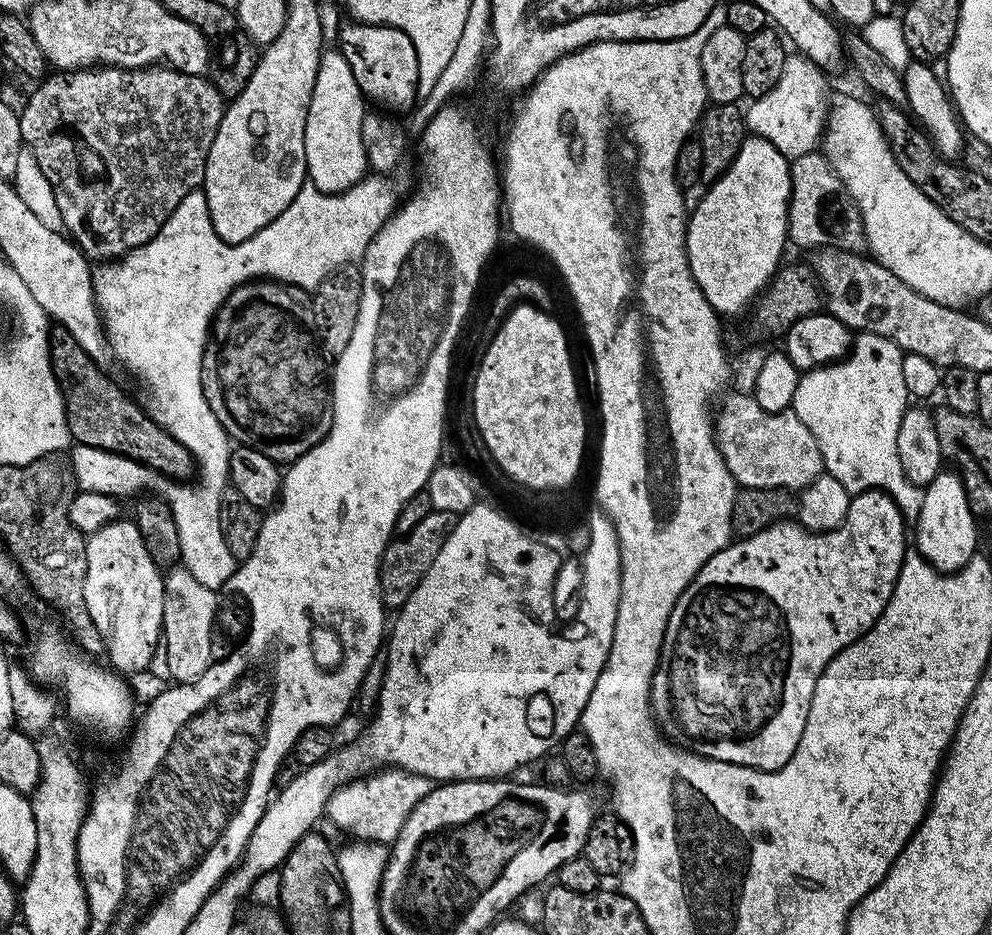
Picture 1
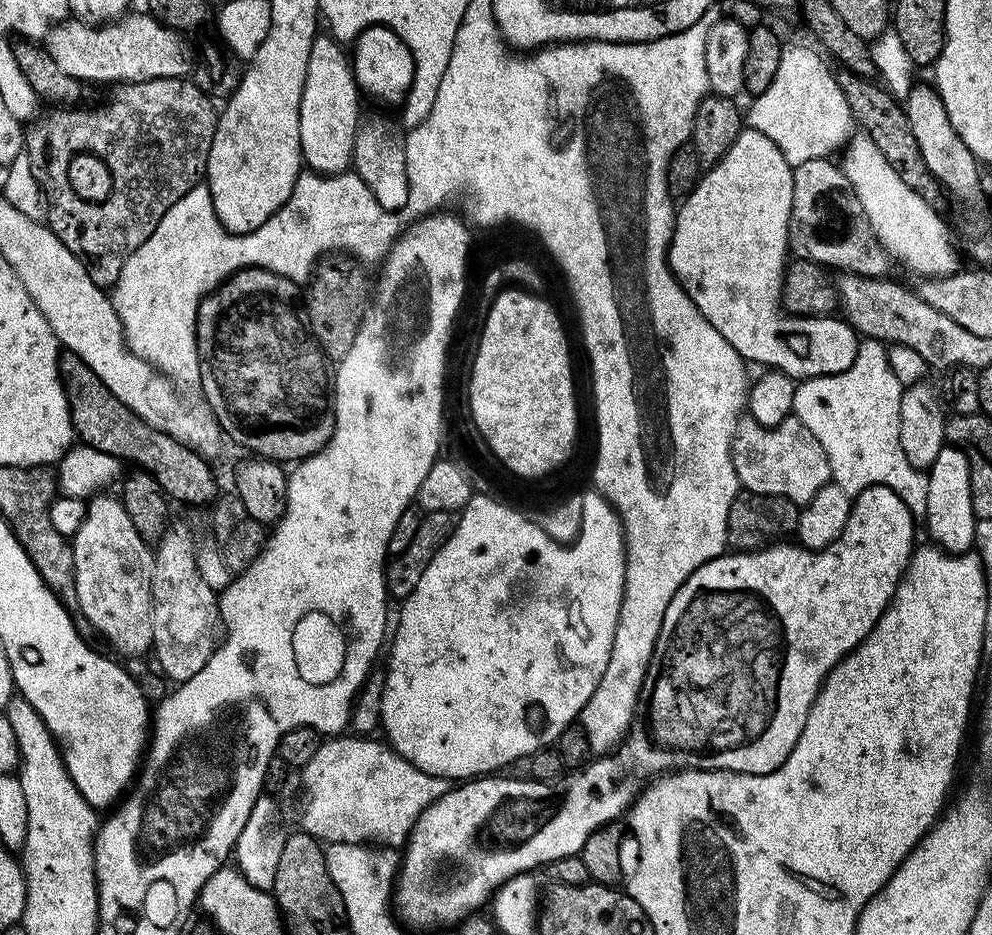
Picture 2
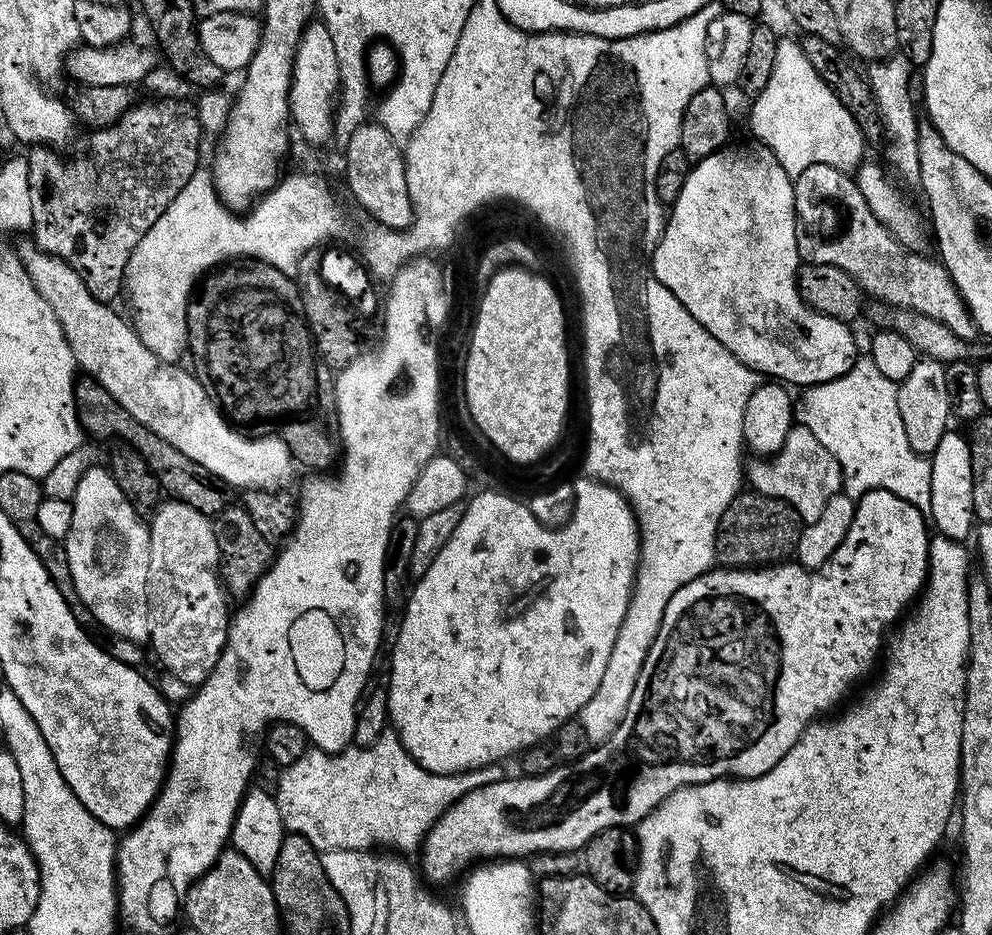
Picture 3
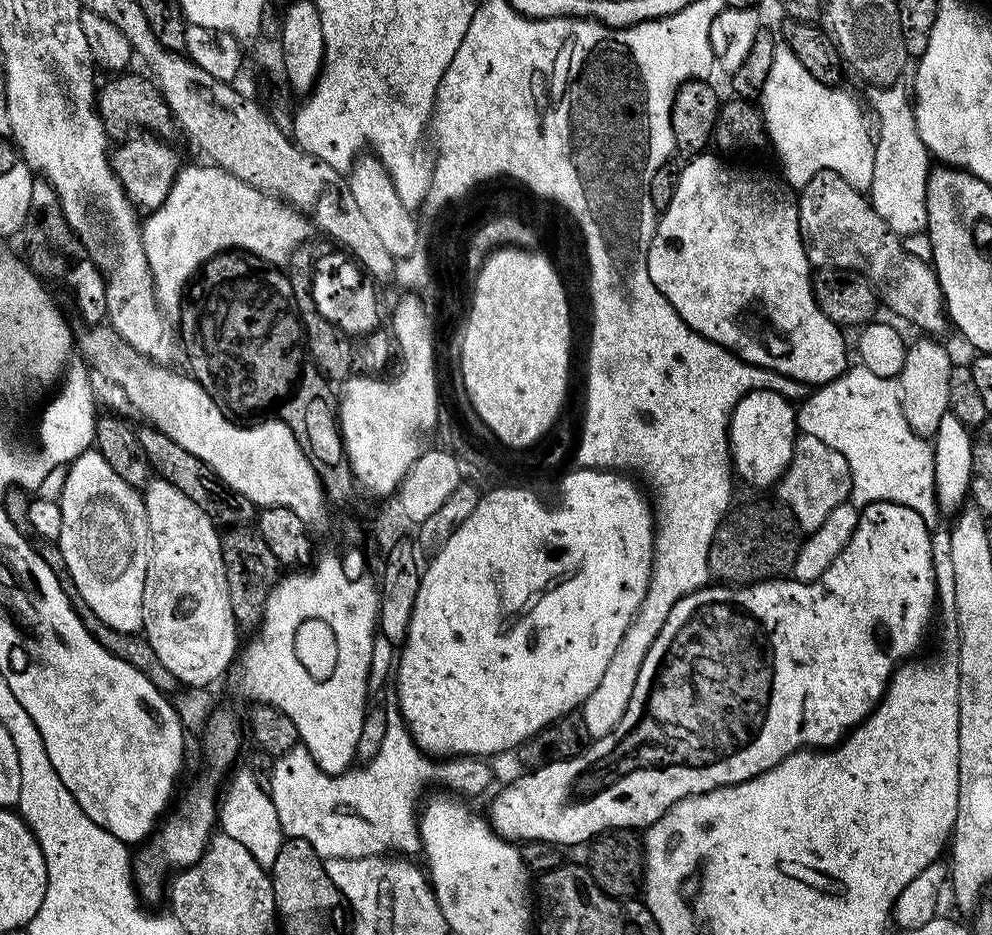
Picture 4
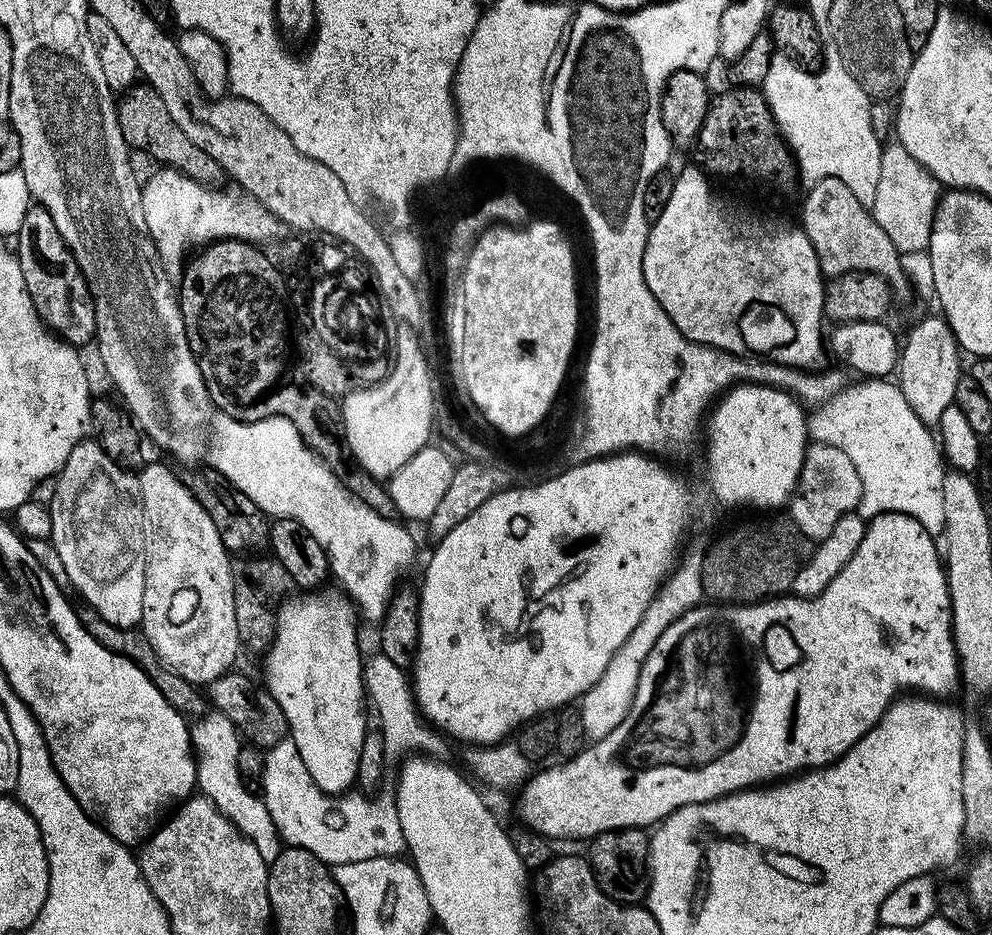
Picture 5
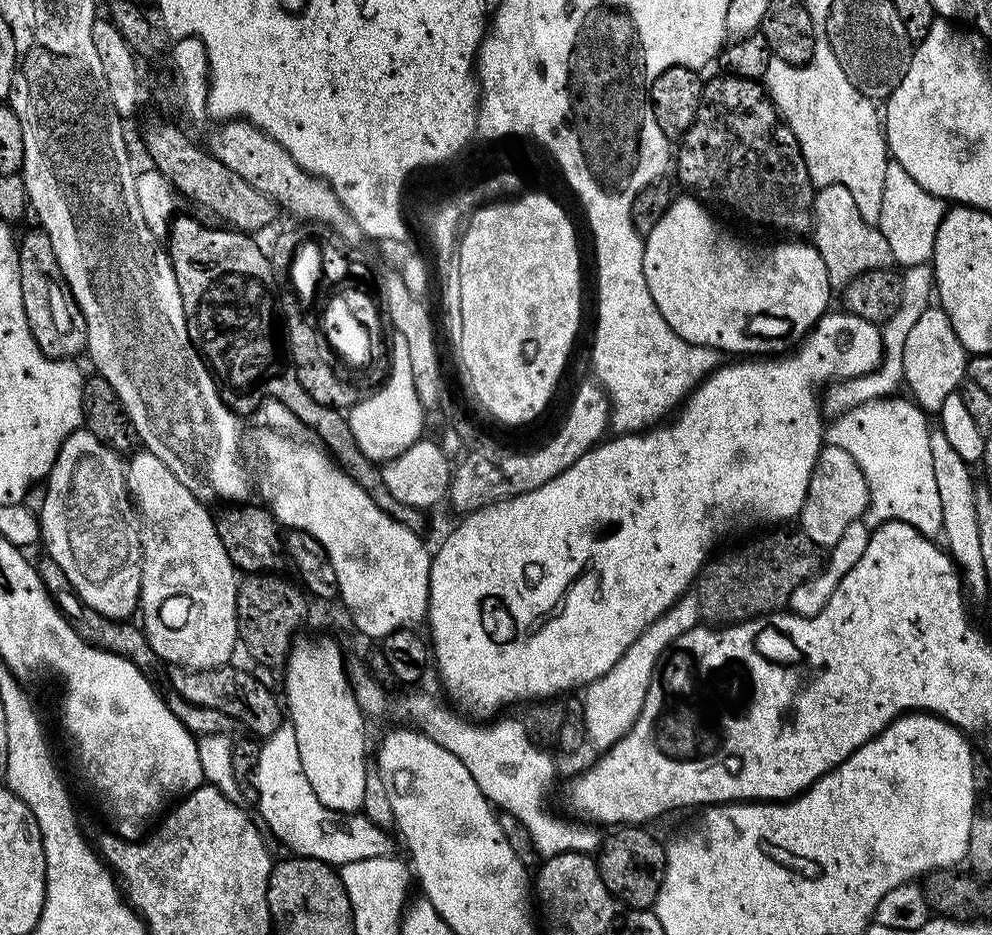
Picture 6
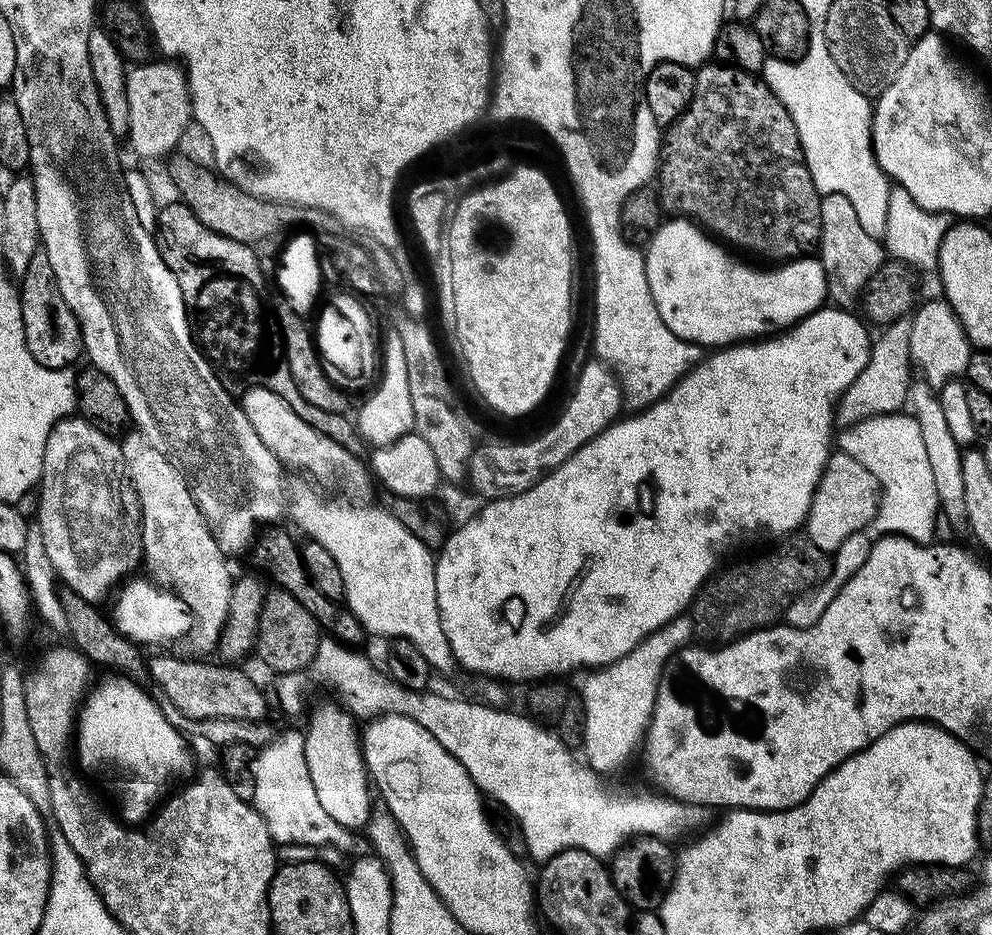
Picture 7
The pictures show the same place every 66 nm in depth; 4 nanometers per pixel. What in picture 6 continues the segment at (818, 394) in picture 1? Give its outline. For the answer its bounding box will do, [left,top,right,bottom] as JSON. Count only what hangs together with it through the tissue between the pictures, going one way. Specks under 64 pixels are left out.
[826,394,930,531]

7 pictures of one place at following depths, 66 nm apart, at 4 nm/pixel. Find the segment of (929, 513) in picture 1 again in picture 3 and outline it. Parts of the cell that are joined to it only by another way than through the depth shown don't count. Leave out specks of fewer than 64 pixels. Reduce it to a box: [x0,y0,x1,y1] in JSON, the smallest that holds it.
[928,430,976,541]

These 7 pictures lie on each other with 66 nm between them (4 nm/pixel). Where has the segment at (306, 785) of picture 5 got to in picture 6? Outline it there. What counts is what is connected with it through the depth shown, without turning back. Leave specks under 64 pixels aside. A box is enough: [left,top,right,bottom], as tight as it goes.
[254,723,393,866]

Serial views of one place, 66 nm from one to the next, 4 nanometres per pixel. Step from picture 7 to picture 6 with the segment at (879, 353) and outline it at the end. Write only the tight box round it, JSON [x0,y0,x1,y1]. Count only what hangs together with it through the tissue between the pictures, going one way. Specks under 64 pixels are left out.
[819,263,935,420]

